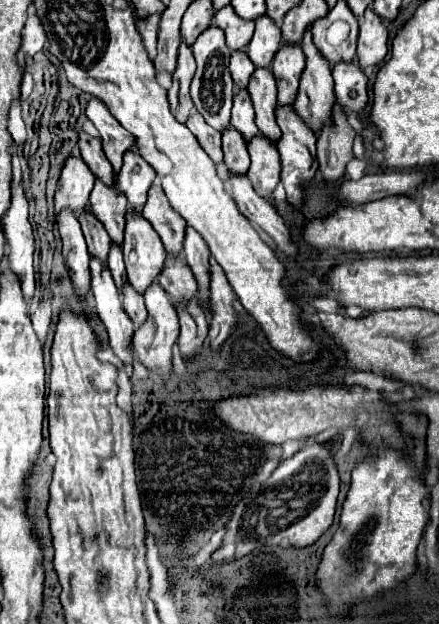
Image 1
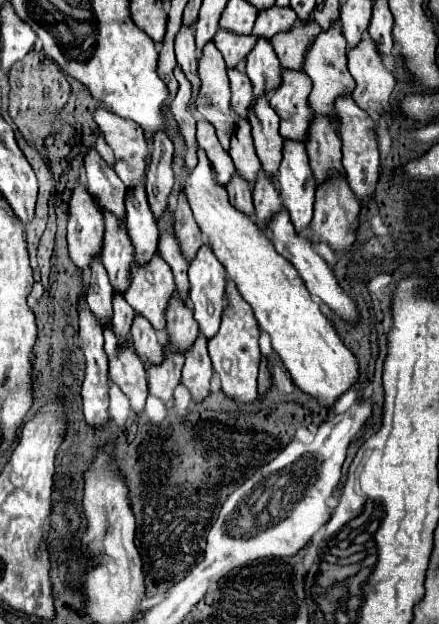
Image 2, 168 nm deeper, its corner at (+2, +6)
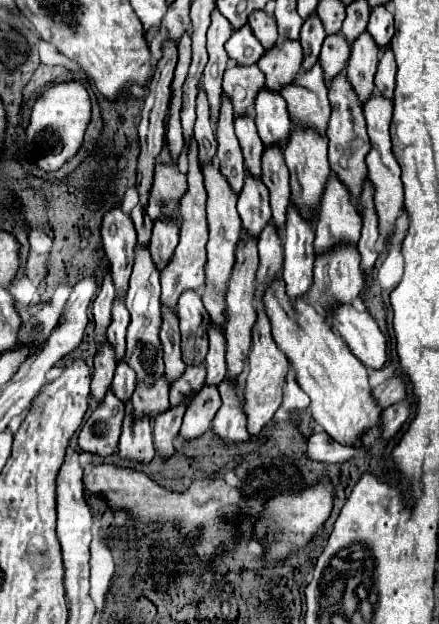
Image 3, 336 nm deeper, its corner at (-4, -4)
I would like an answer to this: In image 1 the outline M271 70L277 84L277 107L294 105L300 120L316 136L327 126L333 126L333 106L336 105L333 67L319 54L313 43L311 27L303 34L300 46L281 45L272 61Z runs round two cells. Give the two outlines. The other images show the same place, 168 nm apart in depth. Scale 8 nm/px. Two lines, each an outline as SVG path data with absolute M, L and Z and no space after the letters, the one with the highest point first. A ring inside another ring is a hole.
M311 27L306 29L305 34L303 34L300 47L306 56L306 68L302 72L298 95L293 105L300 120L317 136L322 133L322 129L333 126L333 106L336 105L335 83L332 77L333 67L319 54L316 45L313 43Z
M281 45L274 56L271 70L277 84L277 107L294 104L299 82L306 68L306 56L300 46Z

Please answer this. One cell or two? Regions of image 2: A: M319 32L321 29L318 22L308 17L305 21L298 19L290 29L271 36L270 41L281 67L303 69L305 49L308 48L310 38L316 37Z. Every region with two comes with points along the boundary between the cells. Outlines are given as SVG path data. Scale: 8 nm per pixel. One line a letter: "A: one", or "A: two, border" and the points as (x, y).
A: one

